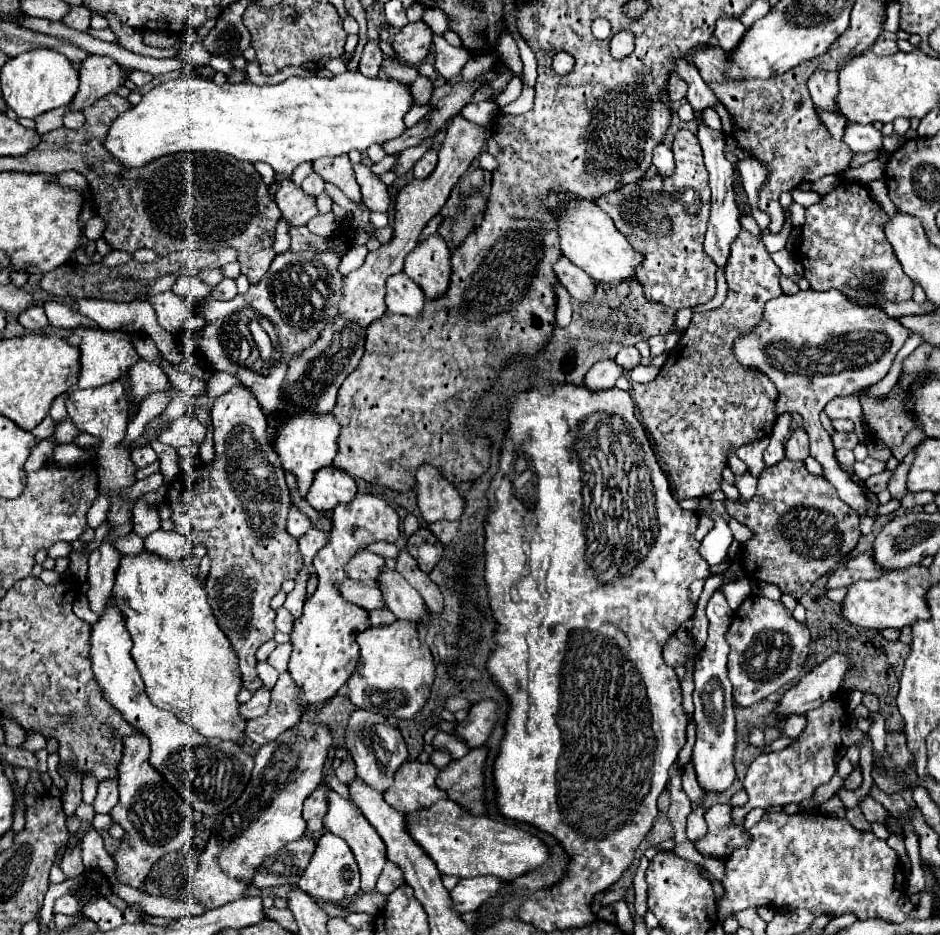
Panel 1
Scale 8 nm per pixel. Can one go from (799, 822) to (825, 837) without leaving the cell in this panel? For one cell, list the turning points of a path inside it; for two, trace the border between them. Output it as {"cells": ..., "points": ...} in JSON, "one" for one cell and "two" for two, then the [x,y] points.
{"cells":"one","points":[[810,831]]}

